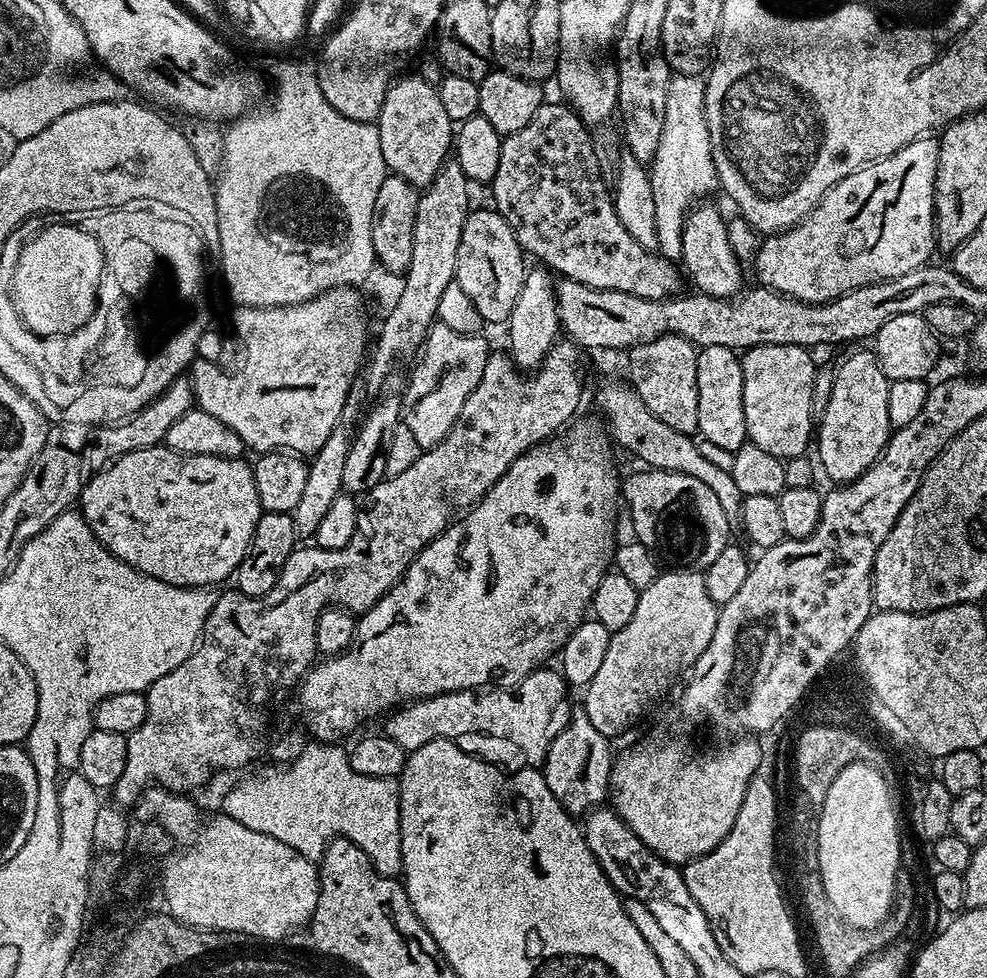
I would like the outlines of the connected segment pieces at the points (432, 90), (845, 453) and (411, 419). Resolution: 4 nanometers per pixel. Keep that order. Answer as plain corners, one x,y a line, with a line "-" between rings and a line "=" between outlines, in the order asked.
419,74
393,79
384,94
384,101
380,107
380,115
376,117
376,129
378,138
382,142
382,158
385,169
393,176
406,178
406,182
413,184
418,190
428,187
428,183
440,173
449,159
454,148
454,122
450,114
442,106
436,93
436,85
426,82
=
875,351
852,352
840,365
835,365
834,371
834,390
830,390
830,402
826,402
826,410
818,417
818,427
814,432
814,452
816,448
817,454
820,455
818,464
823,475
825,472
833,480
831,483
839,486
857,480
859,476
866,474
866,470
870,470
870,466
874,466
894,429
886,406
890,382
886,374
882,374
882,366
876,361
=
439,322
428,329
415,357
412,377
402,388
402,423
414,434
421,450
438,446
438,442
446,438
458,414
462,414
466,398
470,398
474,386
482,382
482,370
486,370
490,355
490,347
482,337
480,334
458,334
458,330
450,330
450,326
442,326

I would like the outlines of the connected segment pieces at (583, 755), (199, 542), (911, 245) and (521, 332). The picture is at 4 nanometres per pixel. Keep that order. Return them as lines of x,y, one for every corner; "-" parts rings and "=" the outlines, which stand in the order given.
582,710
573,711
572,719
549,746
542,765
546,786
550,786
550,794
558,798
560,805
572,817
583,817
608,800
608,783
614,759
611,746
607,737
594,730
593,723
=
163,446
159,448
147,448
146,450
134,450
122,458
113,460
107,468
95,473
88,479
88,484
80,492
78,511
85,522
94,530
98,542
110,550
122,562
126,562
134,570
146,574
150,578
158,578
170,586
182,586
183,588
206,588
217,586
224,579
231,577
236,567
242,562
246,550
250,546
250,538
254,538
254,526
258,526
258,518
262,511
258,502
258,490
254,486
254,474
252,464
244,458
218,458
217,456
184,456
=
925,134
920,139
910,142
902,150
898,150
892,156
887,156
881,160
873,160
871,164
865,164
854,174
842,178
831,188
828,193
816,204
816,208
811,214
805,216
800,223
792,228
787,228
785,232
773,232
765,235
759,241
754,264
756,264
756,276
761,285
766,288
773,288
776,292
781,292
783,296
789,296
795,300
801,300
807,304
825,304
850,290
858,290
862,286
870,286
874,282
886,282
890,278
902,278
902,274
910,274
910,270
918,270
924,264
933,259
932,251
937,251
936,242
936,159
940,141
935,135
=
529,267
525,271
522,290
518,290
518,299
514,302
514,310
510,310
506,321
506,329
508,328
506,348
512,361
516,363
516,367
521,370
535,369
552,345
557,343
562,332
553,277
547,267
535,267

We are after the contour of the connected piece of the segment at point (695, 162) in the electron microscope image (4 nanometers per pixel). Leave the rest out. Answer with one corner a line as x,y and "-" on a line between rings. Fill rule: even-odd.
673,75
666,94
662,138
658,141
656,157
650,165
654,218
658,221
658,252
673,262
679,261
682,254
684,219
697,202
711,197
708,195
718,188
710,130
706,126
704,82
704,76

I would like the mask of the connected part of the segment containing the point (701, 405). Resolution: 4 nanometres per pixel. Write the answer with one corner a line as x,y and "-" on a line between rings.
706,346
696,353
698,362
698,432
701,437
731,452
748,440
746,414
742,410
741,357
726,346

